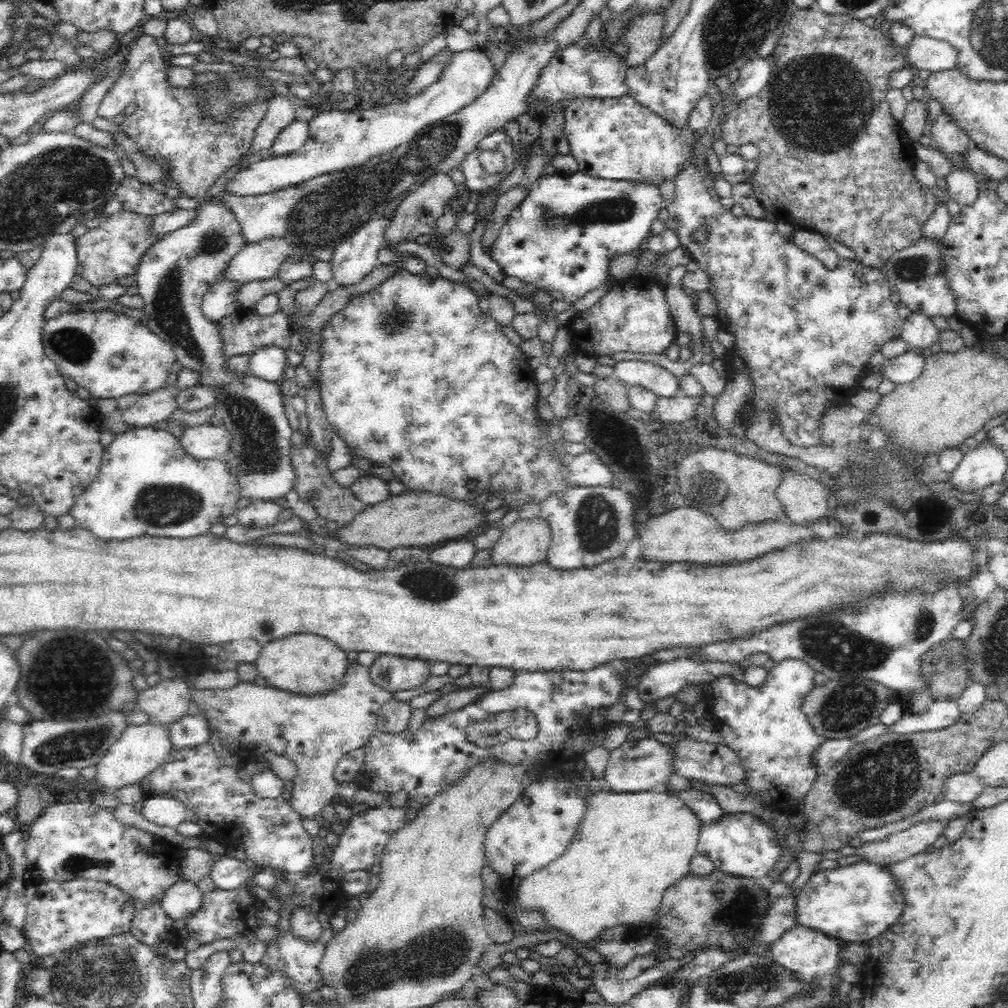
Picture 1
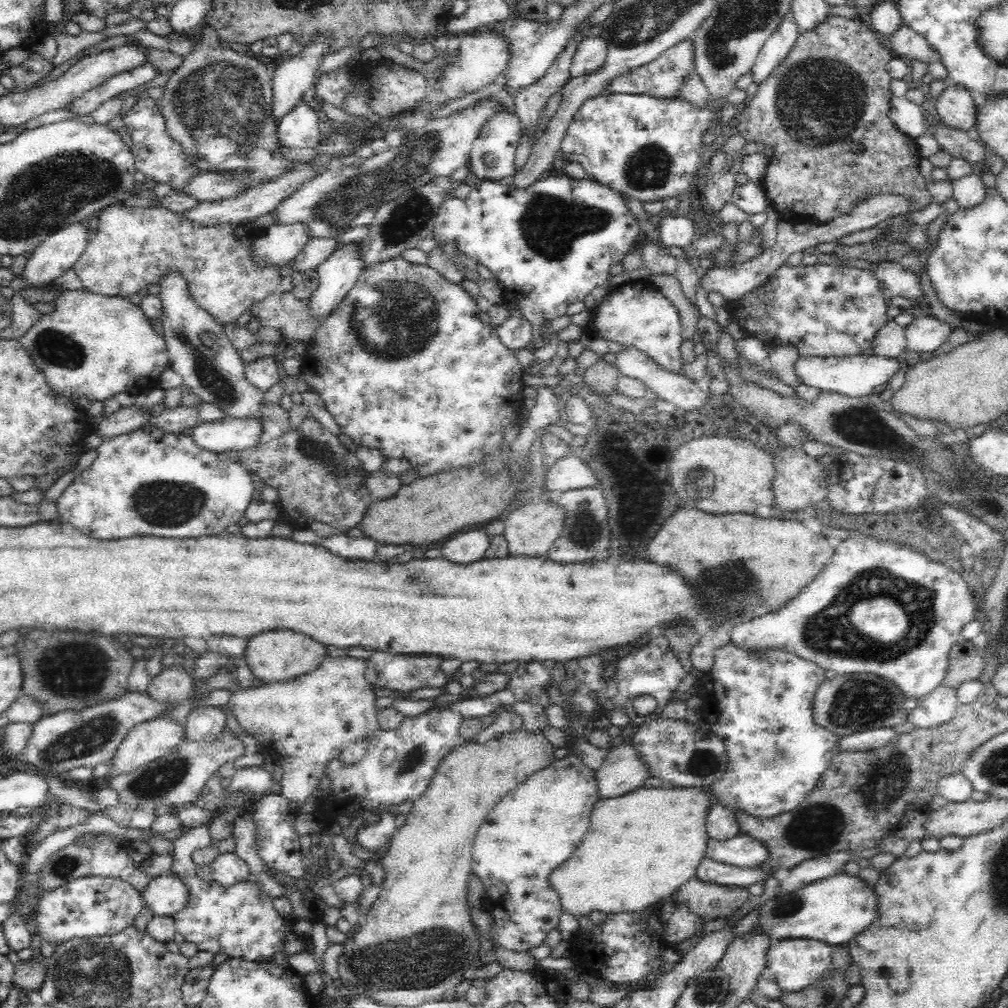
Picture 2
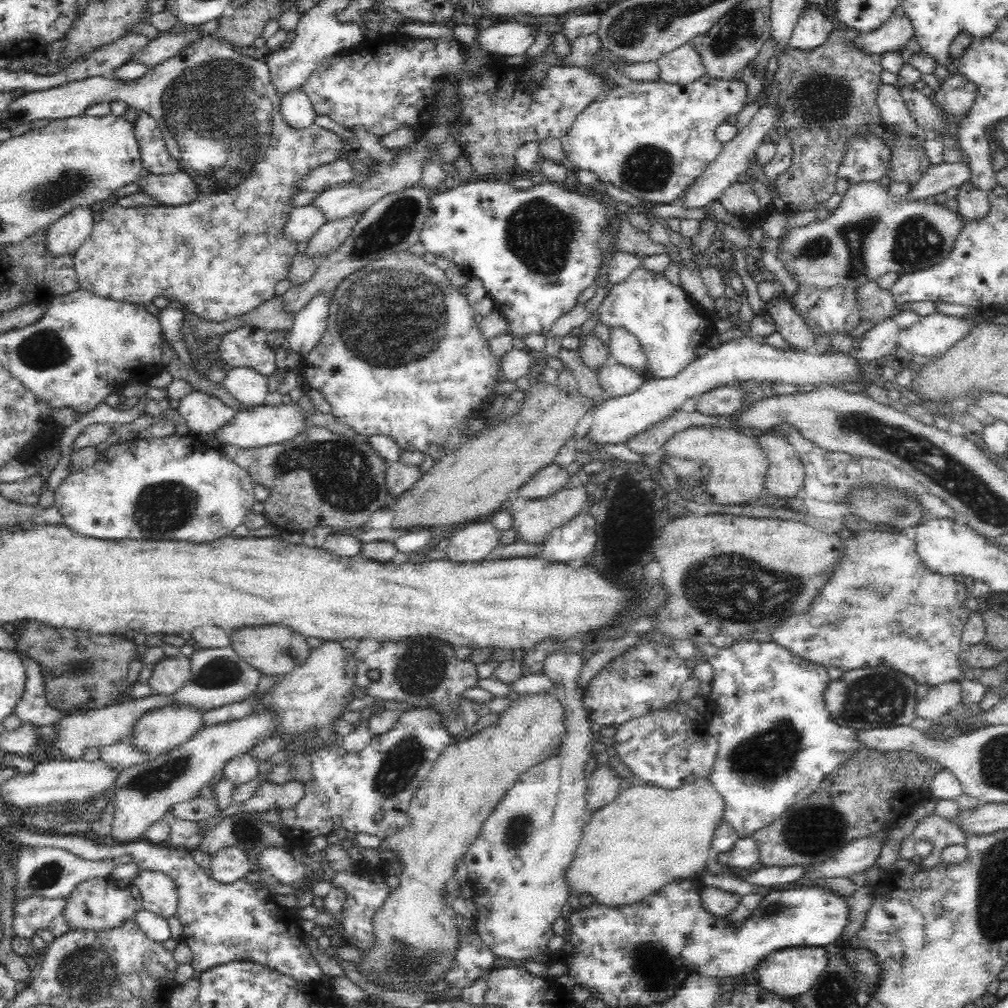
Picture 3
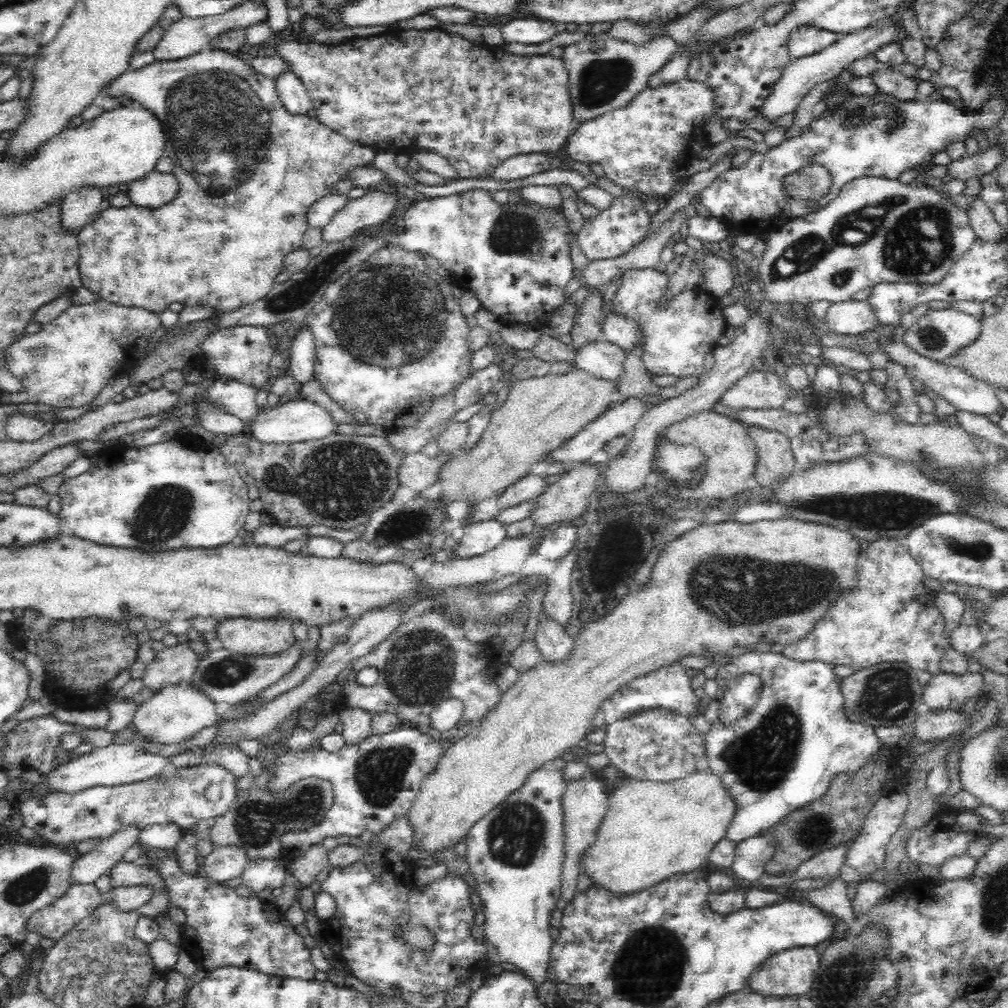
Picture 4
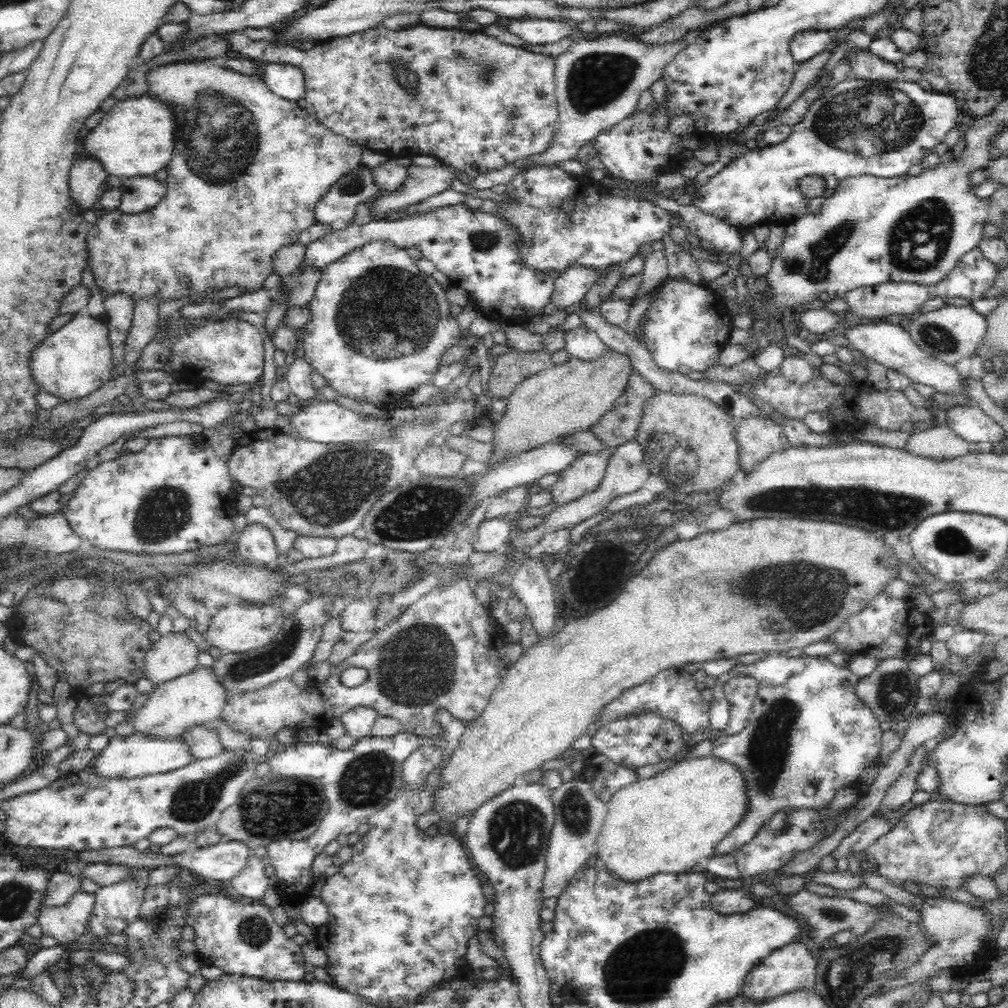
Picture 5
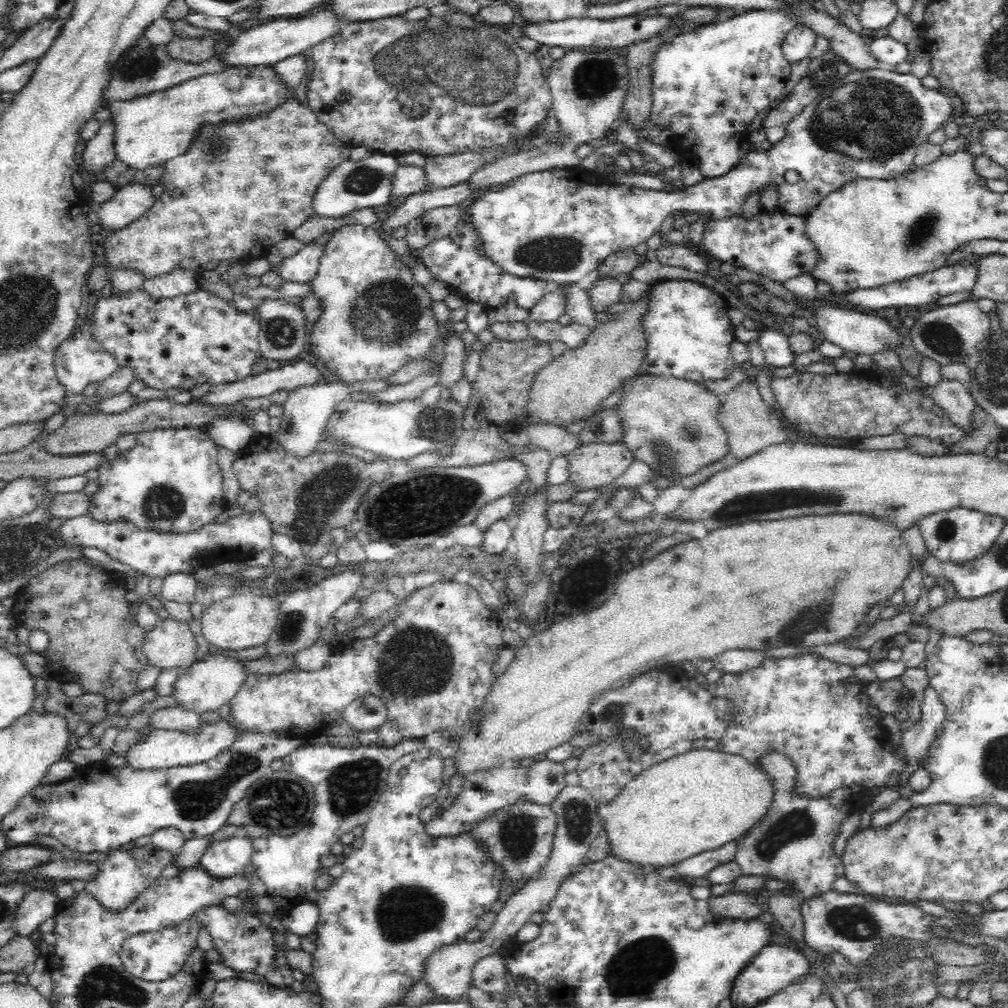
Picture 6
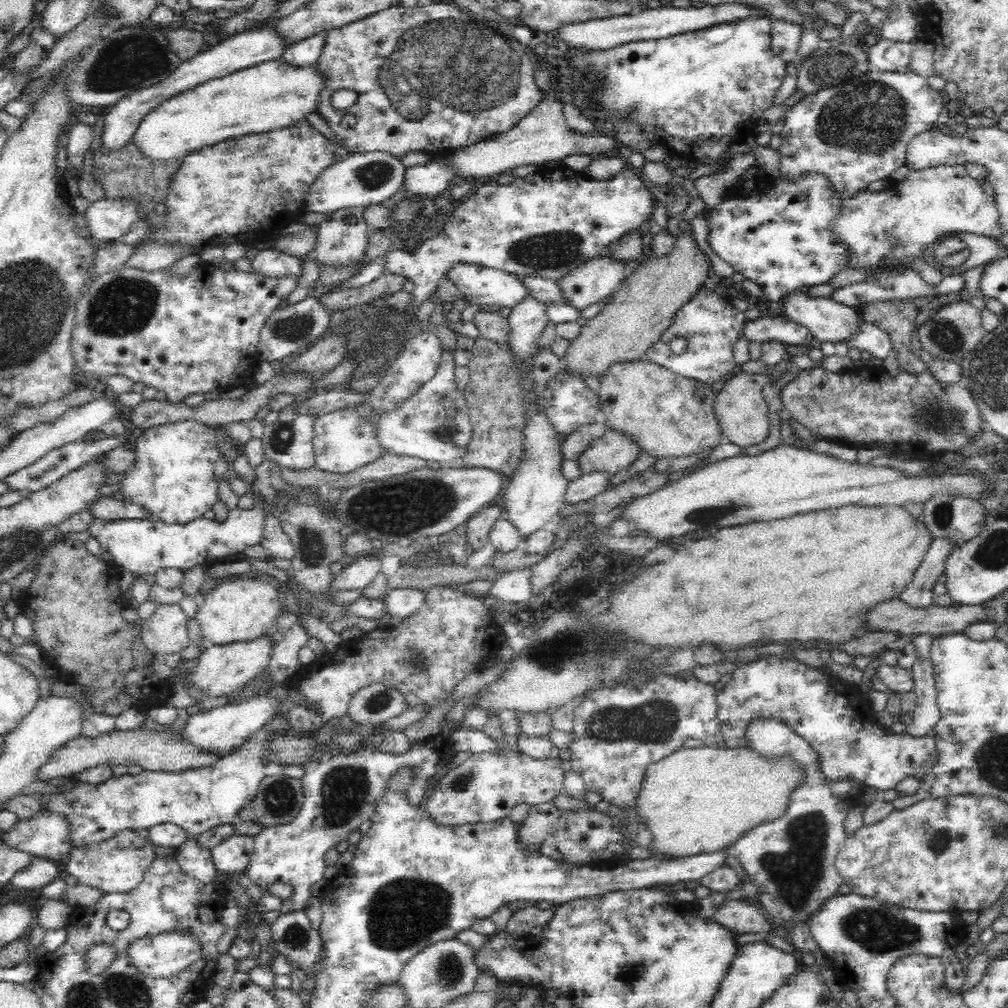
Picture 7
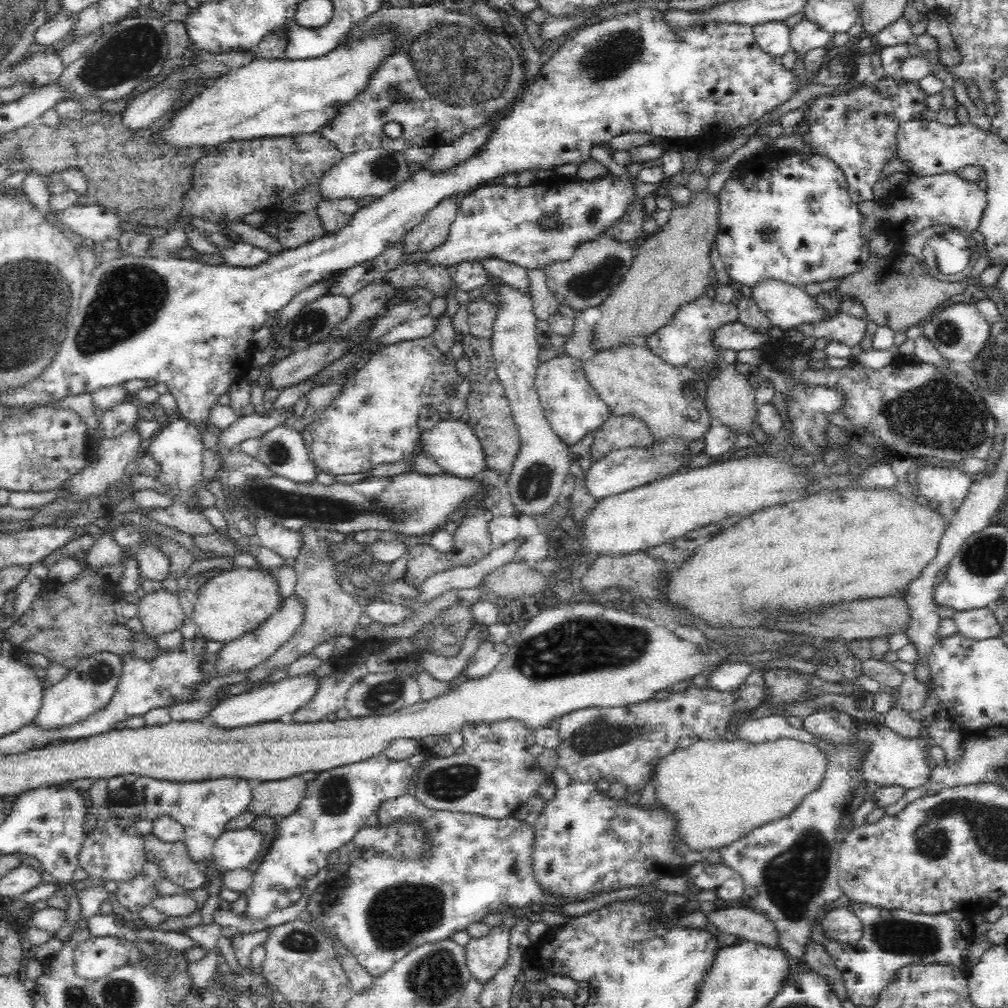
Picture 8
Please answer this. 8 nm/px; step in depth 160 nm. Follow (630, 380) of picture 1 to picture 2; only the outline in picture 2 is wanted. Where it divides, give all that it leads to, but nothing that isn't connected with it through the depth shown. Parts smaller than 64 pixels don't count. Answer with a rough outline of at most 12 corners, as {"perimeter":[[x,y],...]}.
{"perimeter":[[630,347],[616,355],[620,375],[653,397],[696,410],[710,395]]}

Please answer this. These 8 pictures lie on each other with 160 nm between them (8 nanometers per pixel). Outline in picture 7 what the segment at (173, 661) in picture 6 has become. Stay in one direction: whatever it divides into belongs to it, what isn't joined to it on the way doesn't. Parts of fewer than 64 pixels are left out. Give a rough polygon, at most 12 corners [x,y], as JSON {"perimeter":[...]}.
{"perimeter":[[162,604],[141,623],[155,655],[179,654],[189,643],[180,605]]}

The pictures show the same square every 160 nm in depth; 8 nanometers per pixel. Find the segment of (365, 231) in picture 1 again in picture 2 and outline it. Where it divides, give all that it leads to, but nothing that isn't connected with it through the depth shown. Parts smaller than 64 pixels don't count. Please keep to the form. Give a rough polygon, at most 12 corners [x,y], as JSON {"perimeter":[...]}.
{"perimeter":[[363,241],[336,244],[318,265],[312,315],[324,321],[358,282]]}

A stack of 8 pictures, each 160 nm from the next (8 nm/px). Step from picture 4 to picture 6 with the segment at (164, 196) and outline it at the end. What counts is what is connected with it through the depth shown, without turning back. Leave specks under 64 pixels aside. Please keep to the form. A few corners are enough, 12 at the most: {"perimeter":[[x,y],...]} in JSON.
{"perimeter":[[143,184],[117,189],[100,205],[100,223],[128,226],[158,203]]}

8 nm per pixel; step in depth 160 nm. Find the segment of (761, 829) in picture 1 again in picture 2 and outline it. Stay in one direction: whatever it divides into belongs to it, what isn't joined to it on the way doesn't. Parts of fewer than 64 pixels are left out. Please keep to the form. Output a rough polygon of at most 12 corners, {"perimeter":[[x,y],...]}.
{"perimeter":[[738,832],[709,838],[705,856],[726,866],[758,870],[770,851]]}

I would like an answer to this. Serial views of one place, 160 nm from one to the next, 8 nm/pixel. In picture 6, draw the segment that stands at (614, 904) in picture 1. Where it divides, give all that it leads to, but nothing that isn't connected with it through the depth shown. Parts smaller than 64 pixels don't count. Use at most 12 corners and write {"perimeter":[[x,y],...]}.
{"perimeter":[[692,749],[599,816],[613,858],[673,868],[739,840],[773,784]]}

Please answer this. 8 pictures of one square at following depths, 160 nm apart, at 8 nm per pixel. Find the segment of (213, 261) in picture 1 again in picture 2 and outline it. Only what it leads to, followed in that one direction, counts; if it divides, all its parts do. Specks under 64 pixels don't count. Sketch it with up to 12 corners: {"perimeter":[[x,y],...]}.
{"perimeter":[[161,280],[162,338],[183,385],[226,417],[264,393],[187,281]]}

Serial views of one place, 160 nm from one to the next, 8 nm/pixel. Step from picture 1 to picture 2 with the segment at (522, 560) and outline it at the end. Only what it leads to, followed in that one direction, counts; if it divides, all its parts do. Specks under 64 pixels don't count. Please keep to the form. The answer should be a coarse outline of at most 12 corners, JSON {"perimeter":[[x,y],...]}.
{"perimeter":[[558,502],[526,504],[503,521],[508,555],[546,557],[560,537]]}

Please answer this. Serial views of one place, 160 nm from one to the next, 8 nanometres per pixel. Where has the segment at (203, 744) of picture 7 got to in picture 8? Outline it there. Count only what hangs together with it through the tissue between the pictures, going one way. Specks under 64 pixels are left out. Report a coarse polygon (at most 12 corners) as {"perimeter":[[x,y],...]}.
{"perimeter":[[312,676],[230,695],[202,722],[224,730],[279,721],[316,693]]}

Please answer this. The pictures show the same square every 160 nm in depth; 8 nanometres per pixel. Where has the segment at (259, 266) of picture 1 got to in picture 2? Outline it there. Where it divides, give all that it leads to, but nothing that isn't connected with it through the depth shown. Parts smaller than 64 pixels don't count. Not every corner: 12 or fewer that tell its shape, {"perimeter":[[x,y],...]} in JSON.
{"perimeter":[[270,225],[253,258],[290,264],[310,240],[308,225]]}

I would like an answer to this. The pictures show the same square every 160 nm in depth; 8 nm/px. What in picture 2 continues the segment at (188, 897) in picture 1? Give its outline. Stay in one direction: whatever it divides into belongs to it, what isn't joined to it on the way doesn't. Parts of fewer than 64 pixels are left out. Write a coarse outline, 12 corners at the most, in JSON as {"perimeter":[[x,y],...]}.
{"perimeter":[[181,878],[151,879],[142,897],[155,916],[174,917],[186,906]]}

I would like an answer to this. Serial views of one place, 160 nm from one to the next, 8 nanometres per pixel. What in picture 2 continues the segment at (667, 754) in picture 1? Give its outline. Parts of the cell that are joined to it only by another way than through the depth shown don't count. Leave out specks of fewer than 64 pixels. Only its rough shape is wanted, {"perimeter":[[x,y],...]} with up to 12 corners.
{"perimeter":[[629,741],[595,770],[600,798],[638,790],[652,777]]}

